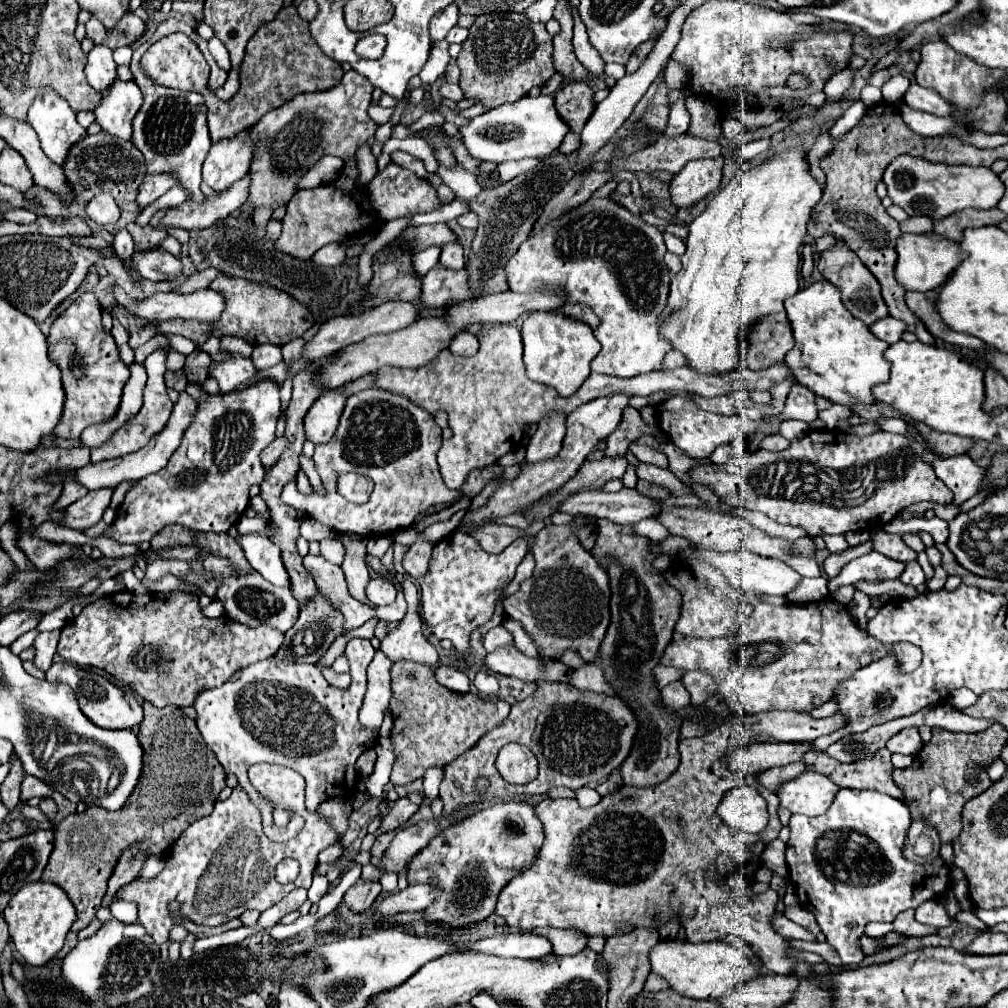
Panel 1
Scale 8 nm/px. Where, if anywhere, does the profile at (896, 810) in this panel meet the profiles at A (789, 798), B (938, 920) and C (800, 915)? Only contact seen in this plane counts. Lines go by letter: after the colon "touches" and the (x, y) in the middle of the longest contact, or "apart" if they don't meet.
A: touches (822, 813)
B: touches (928, 900)
C: touches (813, 915)

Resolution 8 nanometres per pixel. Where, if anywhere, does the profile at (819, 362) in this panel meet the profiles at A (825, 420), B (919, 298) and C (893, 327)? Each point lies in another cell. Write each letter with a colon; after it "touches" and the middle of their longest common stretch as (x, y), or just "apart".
A: touches (842, 406)
B: apart
C: touches (877, 336)

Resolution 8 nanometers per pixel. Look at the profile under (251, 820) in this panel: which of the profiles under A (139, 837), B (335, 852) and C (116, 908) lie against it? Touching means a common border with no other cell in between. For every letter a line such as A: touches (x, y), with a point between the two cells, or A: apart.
A: touches (189, 825)
B: touches (323, 849)
C: touches (134, 902)

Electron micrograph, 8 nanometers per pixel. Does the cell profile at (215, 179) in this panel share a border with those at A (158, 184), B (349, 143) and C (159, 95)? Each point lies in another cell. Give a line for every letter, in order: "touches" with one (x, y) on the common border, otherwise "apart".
A: apart
B: touches (253, 149)
C: touches (204, 161)

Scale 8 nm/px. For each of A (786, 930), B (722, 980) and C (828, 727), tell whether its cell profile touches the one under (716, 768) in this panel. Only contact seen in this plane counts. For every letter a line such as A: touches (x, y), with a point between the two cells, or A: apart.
A: touches (775, 929)
B: touches (701, 941)
C: touches (751, 731)

